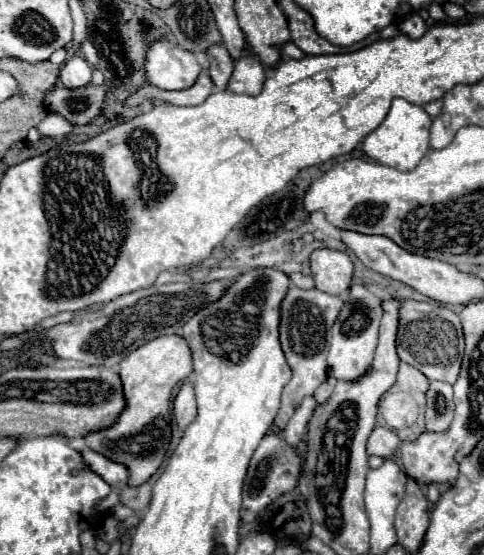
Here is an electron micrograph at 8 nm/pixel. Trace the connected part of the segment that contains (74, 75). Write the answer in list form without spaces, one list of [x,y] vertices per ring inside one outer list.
[[[69,57],[59,71],[59,79],[65,87],[85,87],[91,83],[91,67],[83,57]]]

